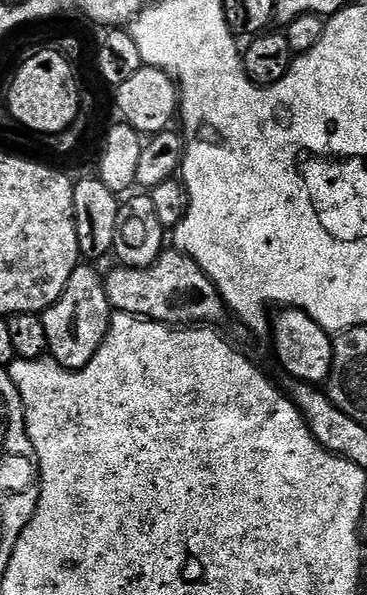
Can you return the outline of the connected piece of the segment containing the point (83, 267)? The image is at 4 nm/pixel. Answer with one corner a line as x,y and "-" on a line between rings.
79,263
72,271
72,275
66,284
66,290
60,295
60,299
55,305
46,308
46,312
41,314
44,323
44,331
48,334
48,353
53,360
59,361
65,369
83,369
89,361
100,351
104,339
110,330
110,319
112,310
106,282
103,274
97,273
95,266
90,263

